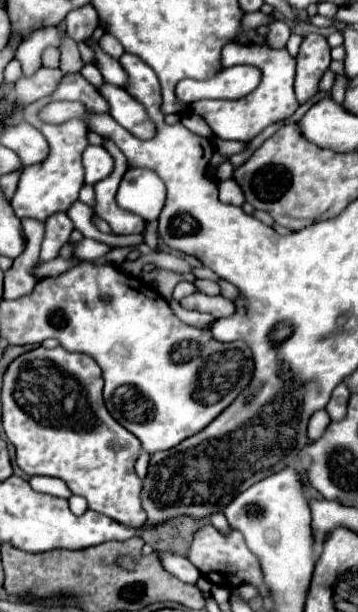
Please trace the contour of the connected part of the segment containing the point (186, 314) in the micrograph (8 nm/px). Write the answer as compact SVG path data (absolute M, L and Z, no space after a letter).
M170 300L168 304L170 304L172 310L176 312L176 316L178 316L182 322L190 324L190 326L196 326L196 328L210 328L212 322L214 322L214 318L212 318L210 314L198 314L198 312L190 312L190 310L180 308L176 300Z

